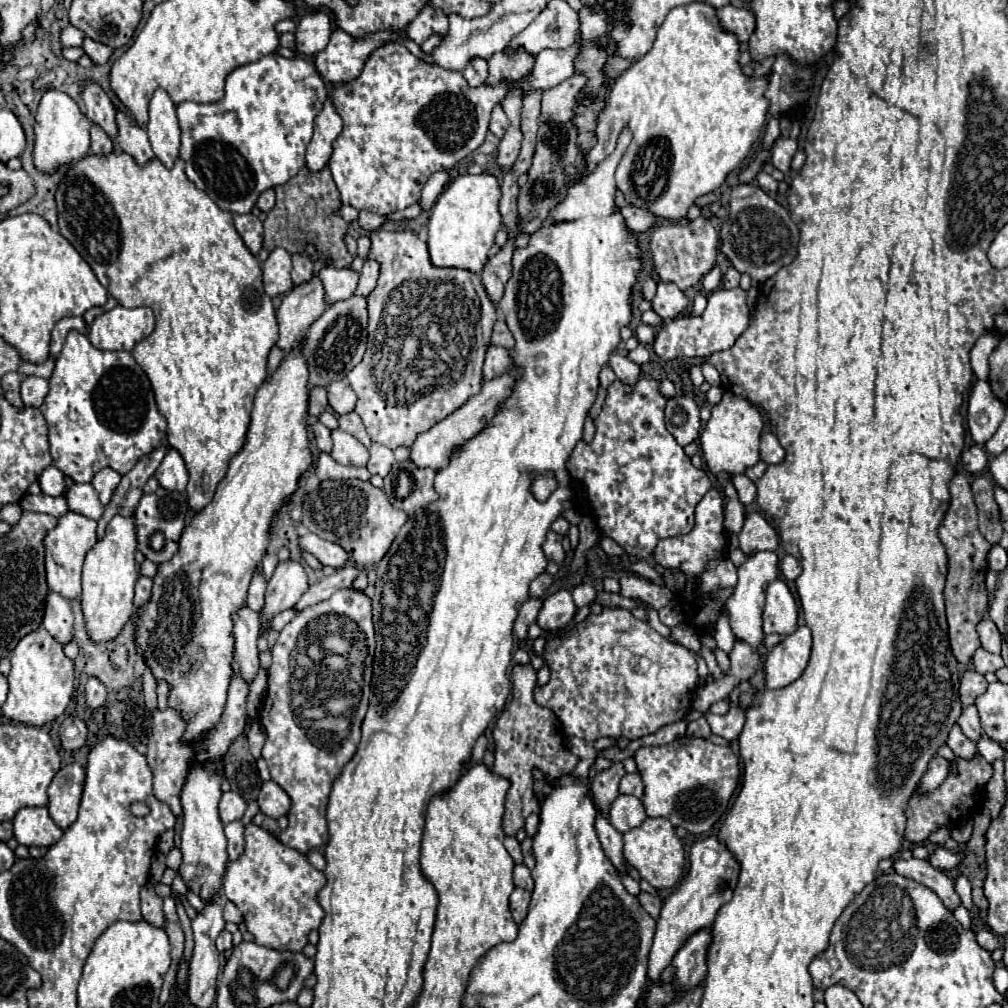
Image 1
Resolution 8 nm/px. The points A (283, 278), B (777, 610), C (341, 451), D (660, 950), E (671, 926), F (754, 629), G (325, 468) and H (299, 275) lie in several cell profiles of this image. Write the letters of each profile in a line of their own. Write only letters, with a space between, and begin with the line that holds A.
A
B
C
D E
F
G
H

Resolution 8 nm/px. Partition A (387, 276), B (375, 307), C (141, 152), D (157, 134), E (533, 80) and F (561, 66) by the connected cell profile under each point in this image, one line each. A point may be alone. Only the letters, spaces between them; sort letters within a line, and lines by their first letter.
A B
C
D
E F

